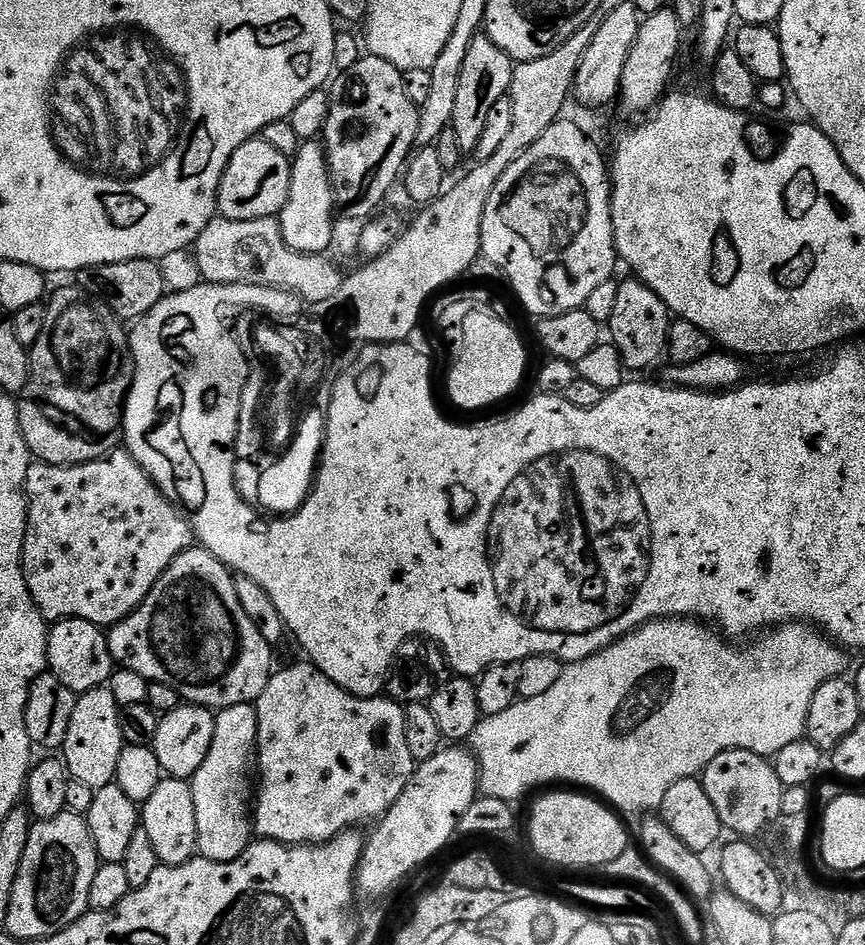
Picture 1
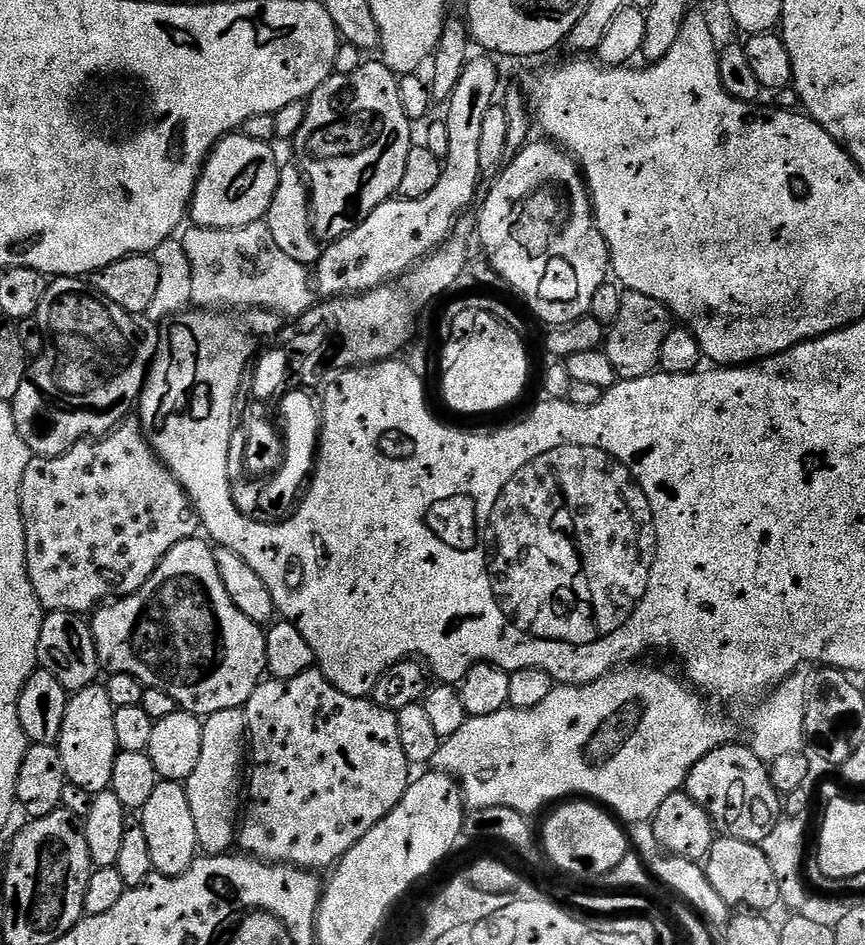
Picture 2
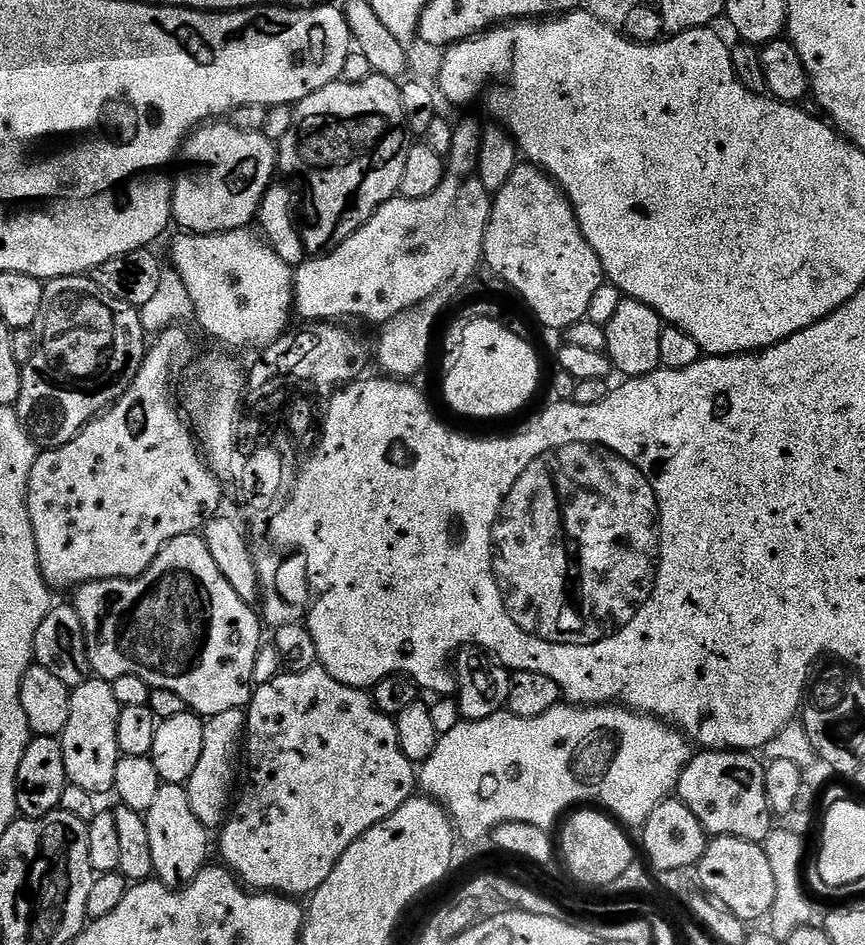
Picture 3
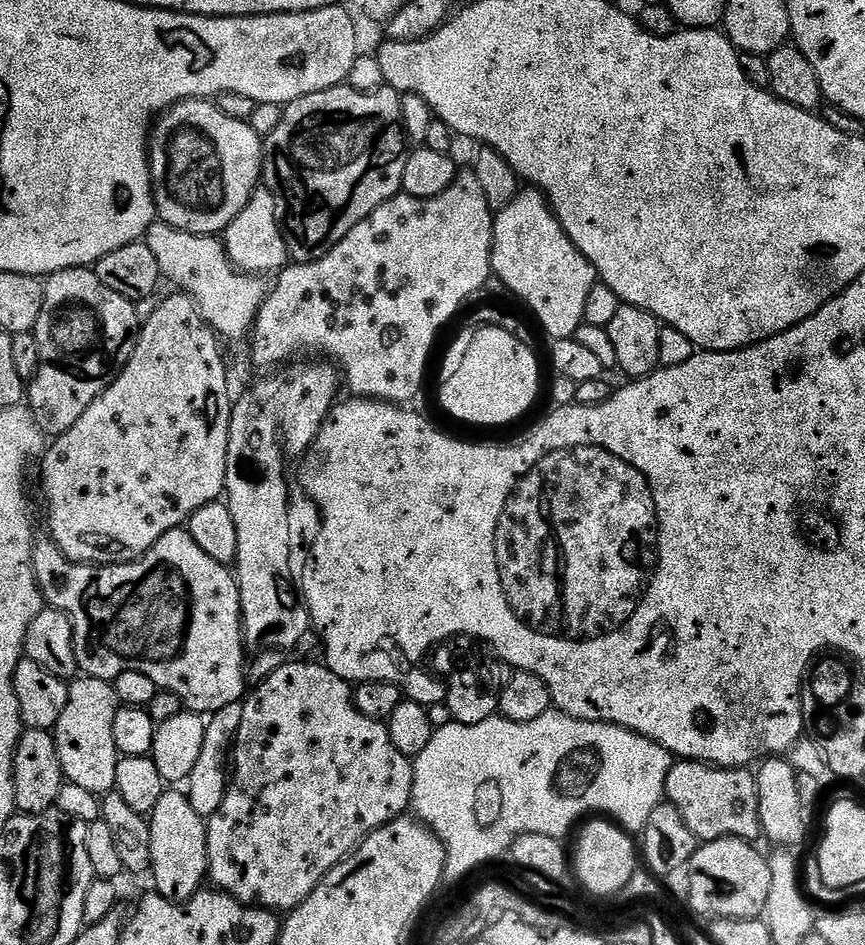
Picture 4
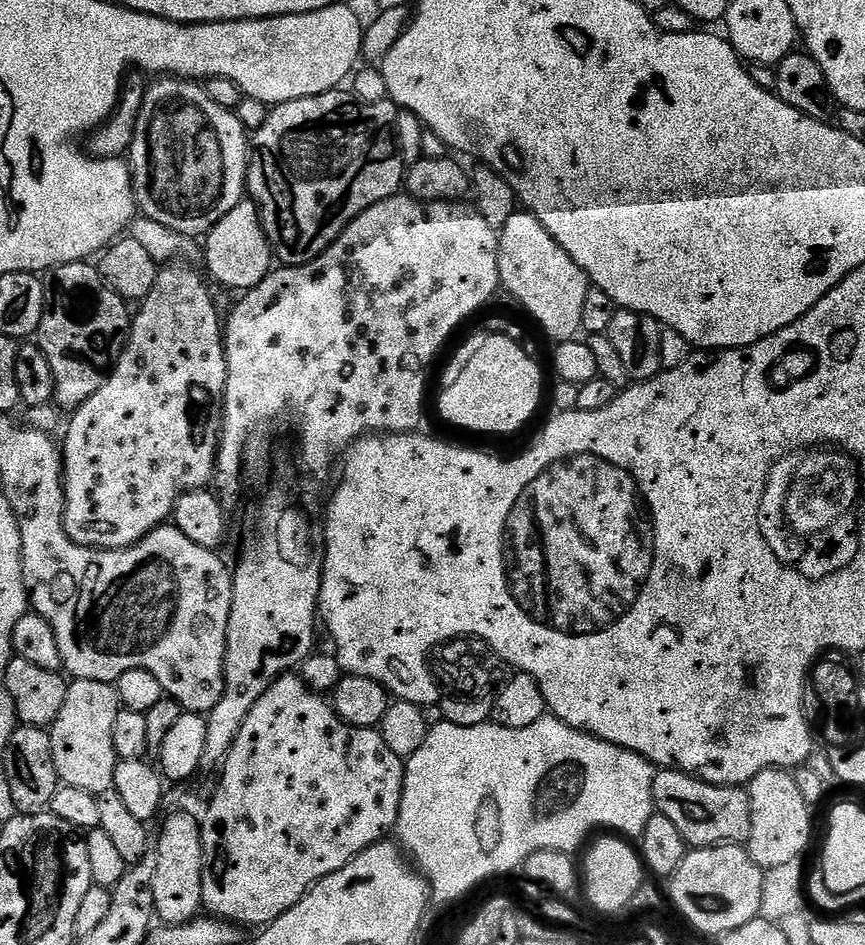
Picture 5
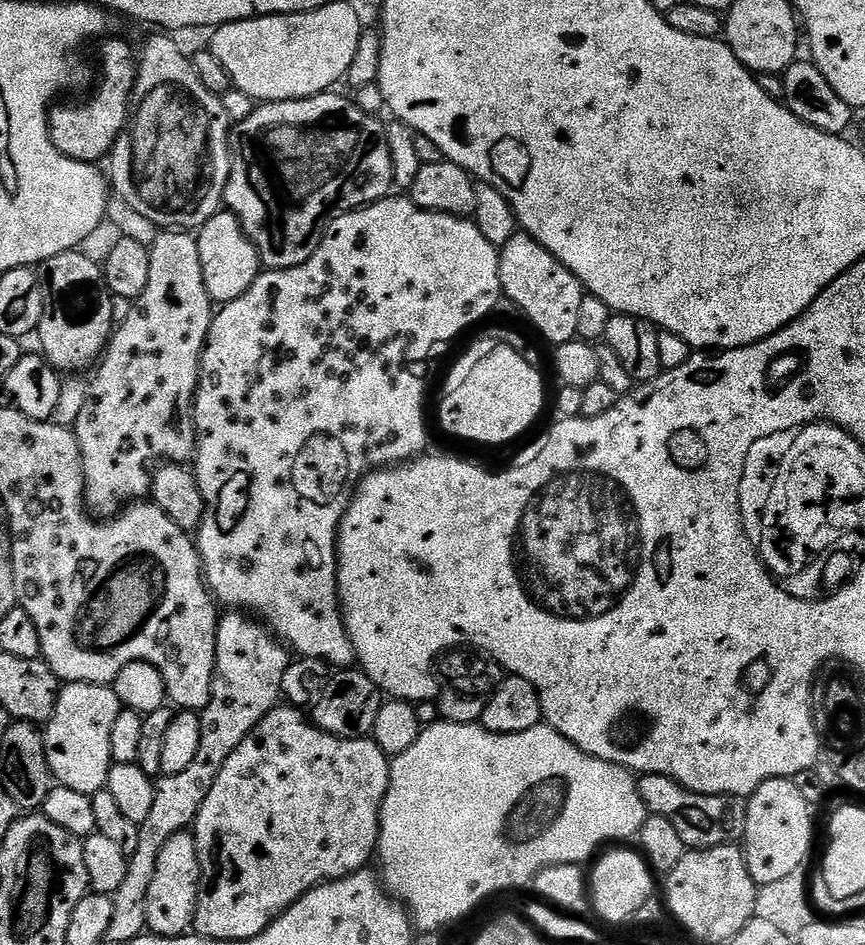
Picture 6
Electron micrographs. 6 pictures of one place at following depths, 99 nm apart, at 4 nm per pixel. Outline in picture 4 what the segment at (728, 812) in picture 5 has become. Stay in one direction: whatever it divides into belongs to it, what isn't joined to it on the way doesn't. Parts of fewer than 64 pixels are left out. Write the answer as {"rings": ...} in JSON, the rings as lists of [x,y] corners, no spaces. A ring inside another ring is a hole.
{"rings":[[[680,760],[672,765],[664,794],[667,803],[682,814],[682,822],[690,826],[697,841],[720,840],[724,836],[749,842],[761,839],[758,786],[748,768],[718,768],[698,760]]]}

